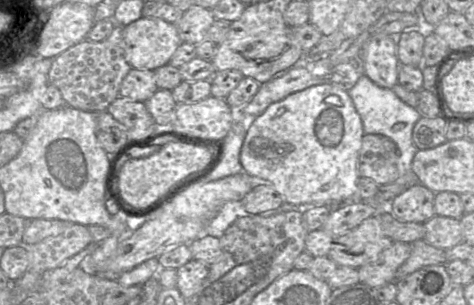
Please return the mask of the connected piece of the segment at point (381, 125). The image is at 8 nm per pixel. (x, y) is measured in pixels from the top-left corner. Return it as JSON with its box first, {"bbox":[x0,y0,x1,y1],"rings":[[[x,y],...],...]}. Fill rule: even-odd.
{"bbox":[348,74,422,185],"rings":[[[363,74],[356,84],[348,91],[348,94],[355,106],[357,113],[359,114],[363,130],[365,134],[379,134],[390,138],[396,144],[398,148],[398,170],[399,170],[399,180],[395,182],[404,183],[407,185],[412,183],[419,183],[414,180],[412,171],[412,161],[417,153],[418,149],[415,146],[412,138],[412,132],[417,121],[422,117],[416,108],[413,108],[405,104],[392,89],[380,87],[375,84],[371,79],[369,79],[365,74]]]}

